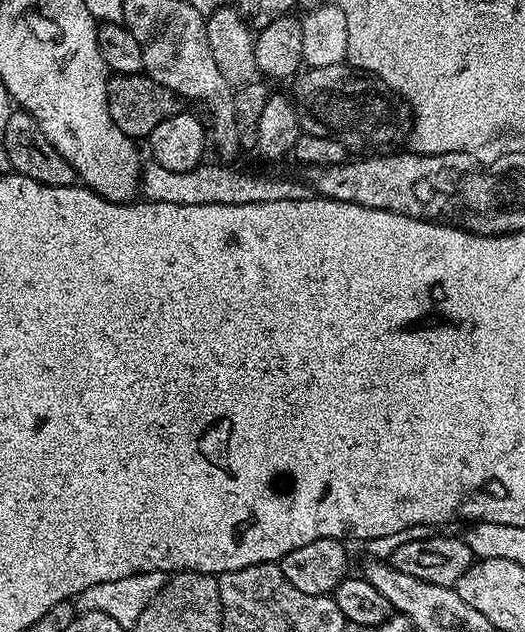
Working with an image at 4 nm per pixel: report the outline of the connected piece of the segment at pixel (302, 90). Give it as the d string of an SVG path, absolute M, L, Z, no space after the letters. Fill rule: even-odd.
M340 63L302 70L296 76L296 83L297 116L306 135L331 137L350 152L368 157L396 152L413 130L410 108L375 75Z

